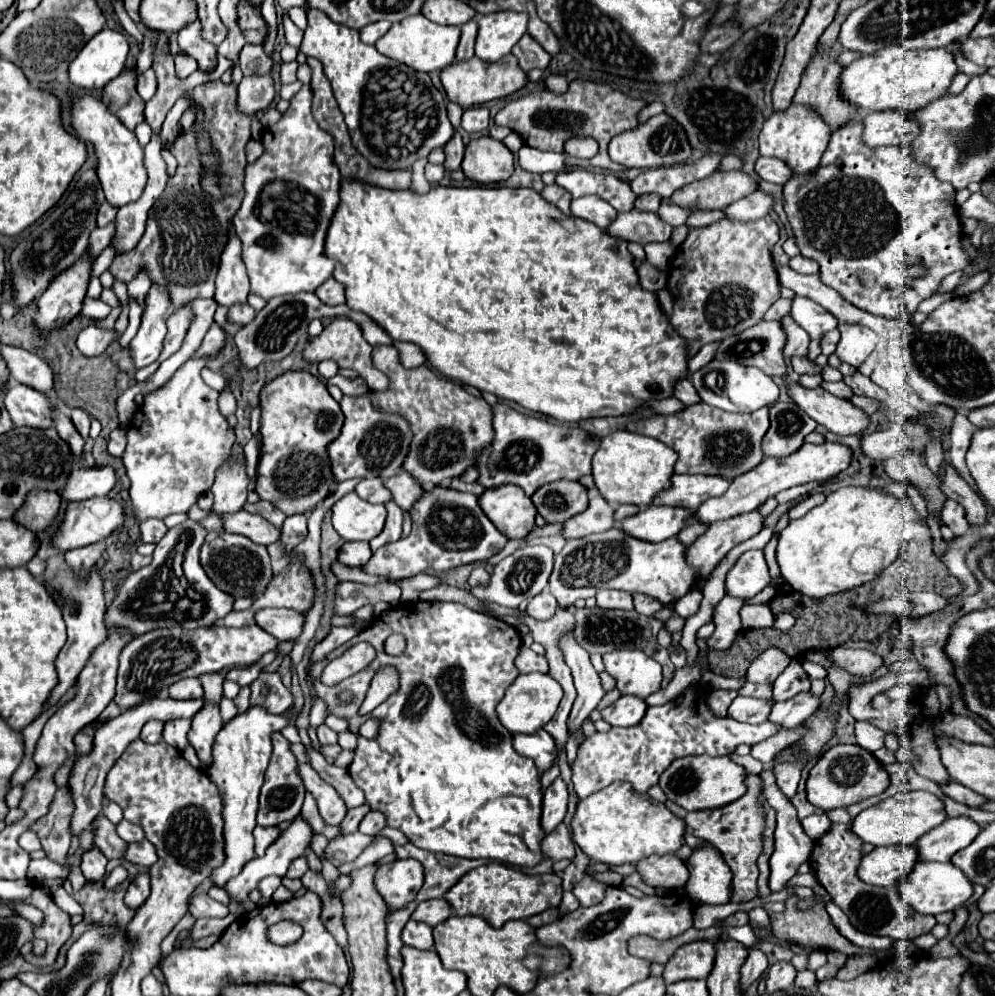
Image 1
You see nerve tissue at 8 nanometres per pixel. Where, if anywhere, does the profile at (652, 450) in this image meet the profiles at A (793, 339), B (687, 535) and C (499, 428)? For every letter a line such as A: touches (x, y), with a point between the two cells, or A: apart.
A: apart
B: apart
C: touches (593, 455)

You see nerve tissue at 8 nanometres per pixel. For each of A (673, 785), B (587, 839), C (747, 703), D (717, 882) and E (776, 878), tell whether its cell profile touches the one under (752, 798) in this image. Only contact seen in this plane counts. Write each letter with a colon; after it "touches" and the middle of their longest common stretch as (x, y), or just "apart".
A: touches (711, 808)
B: touches (678, 817)
C: apart
D: touches (727, 864)
E: touches (761, 791)

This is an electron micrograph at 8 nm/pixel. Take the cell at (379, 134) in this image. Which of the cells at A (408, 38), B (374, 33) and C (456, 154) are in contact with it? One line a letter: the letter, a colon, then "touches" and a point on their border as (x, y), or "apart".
A: touches (399, 61)
B: touches (363, 41)
C: touches (449, 139)

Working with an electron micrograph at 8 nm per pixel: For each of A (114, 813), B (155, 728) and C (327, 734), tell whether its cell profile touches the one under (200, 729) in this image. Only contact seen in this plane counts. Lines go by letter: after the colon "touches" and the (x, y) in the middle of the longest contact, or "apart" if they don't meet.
A: apart
B: apart
C: apart

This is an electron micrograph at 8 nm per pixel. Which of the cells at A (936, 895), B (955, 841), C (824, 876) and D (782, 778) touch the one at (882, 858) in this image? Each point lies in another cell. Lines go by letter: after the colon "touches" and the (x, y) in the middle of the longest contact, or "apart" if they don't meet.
A: touches (909, 873)
B: touches (917, 852)
C: touches (868, 882)
D: apart

